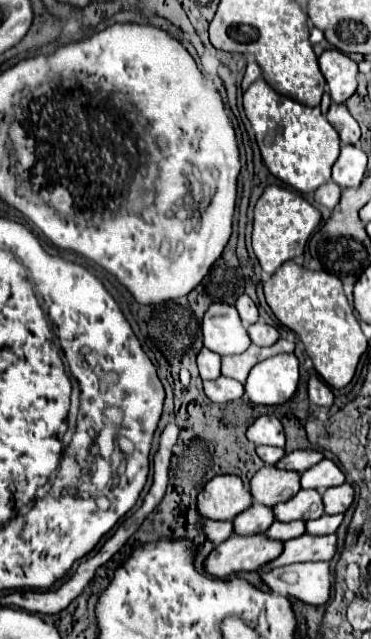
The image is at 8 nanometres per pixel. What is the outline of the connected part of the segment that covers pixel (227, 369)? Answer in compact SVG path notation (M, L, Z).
M277 340L273 346L269 348L259 348L255 344L251 344L243 354L239 356L223 356L221 360L221 374L223 376L229 376L233 380L239 380L241 384L245 384L247 380L247 374L251 372L251 368L265 360L265 358L271 358L275 354L283 354L283 352L293 352L295 350L295 344L289 342L289 340Z

